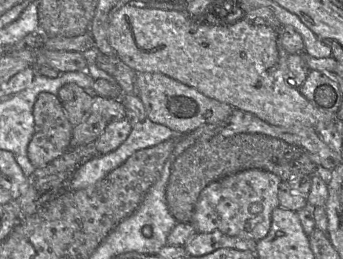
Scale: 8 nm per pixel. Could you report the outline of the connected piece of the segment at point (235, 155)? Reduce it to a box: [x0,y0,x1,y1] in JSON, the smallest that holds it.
[165,133,323,222]

